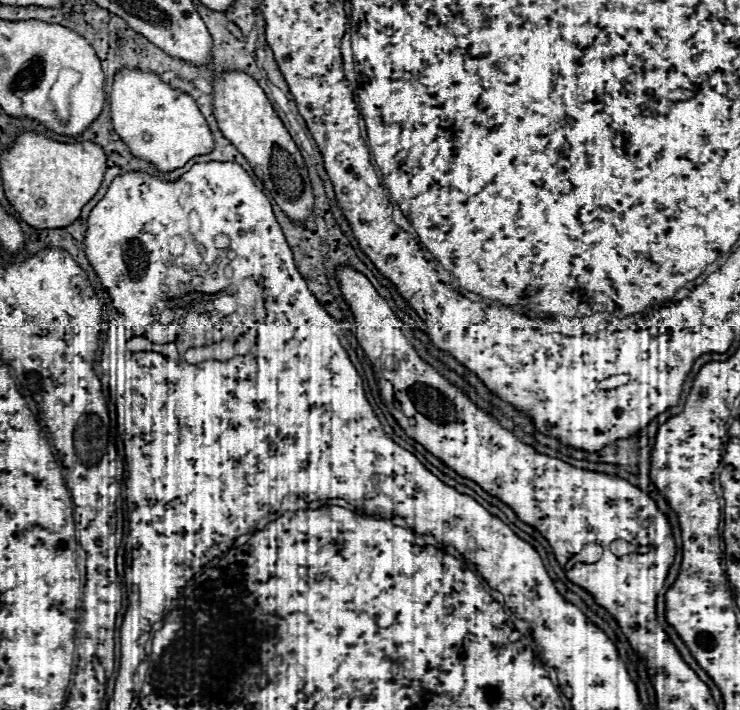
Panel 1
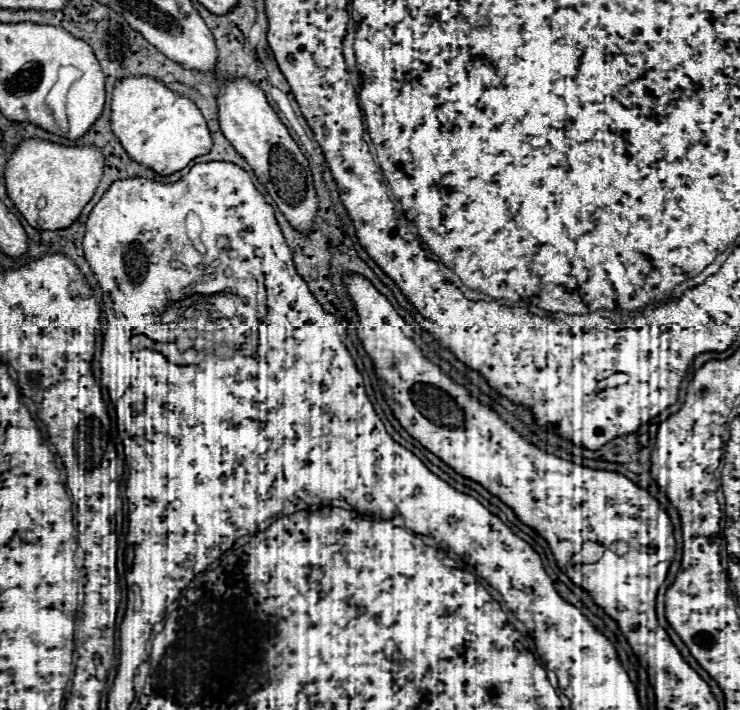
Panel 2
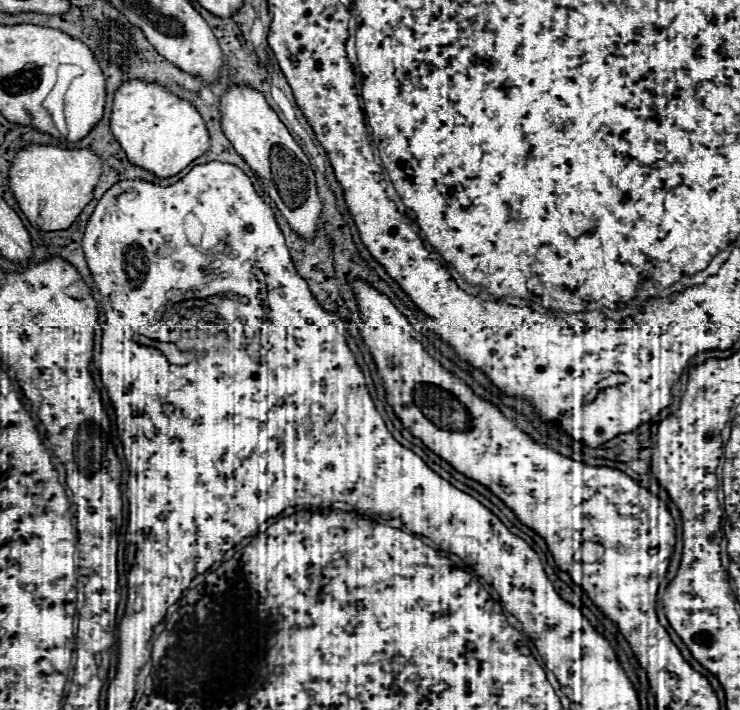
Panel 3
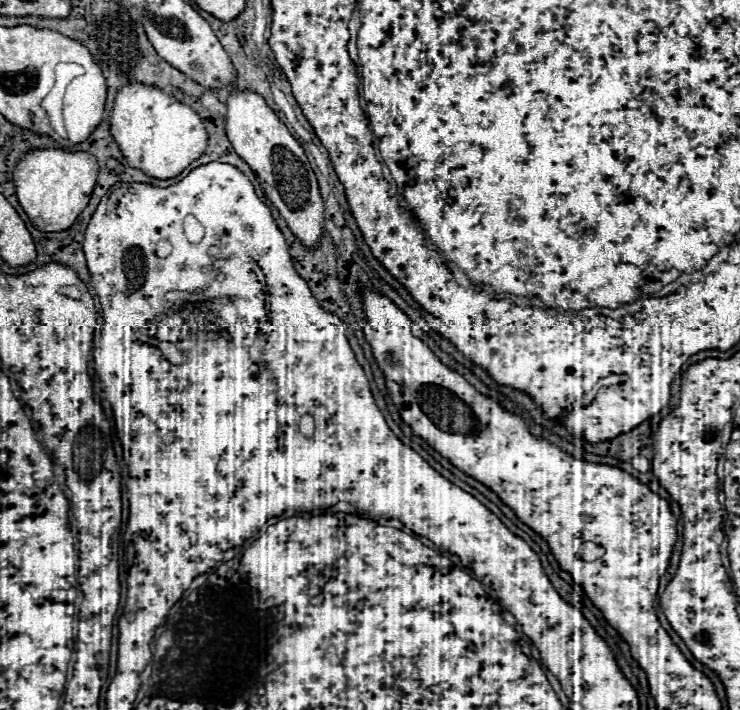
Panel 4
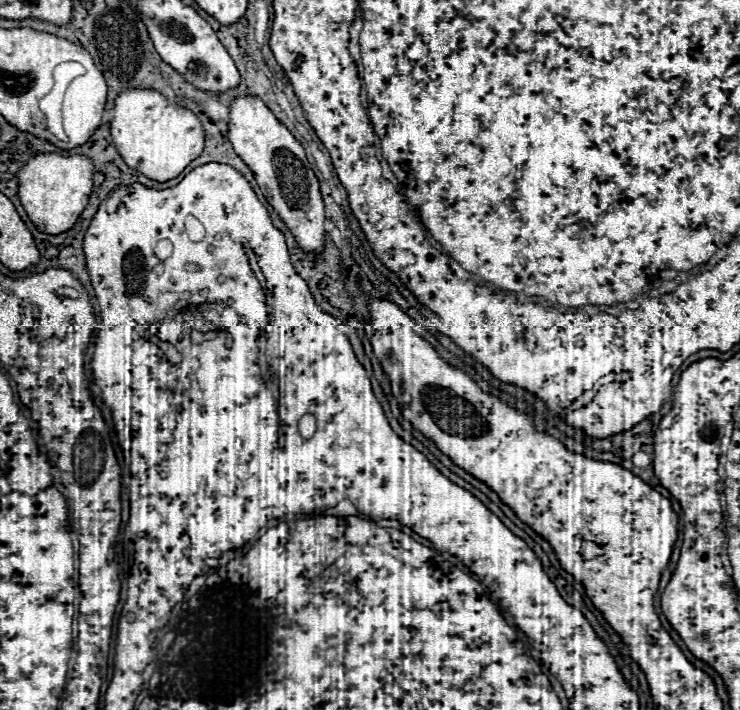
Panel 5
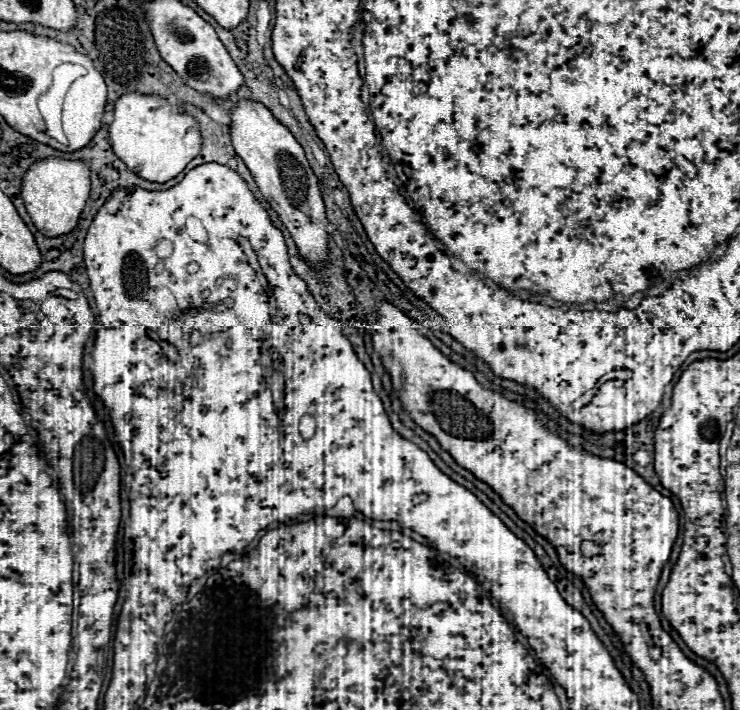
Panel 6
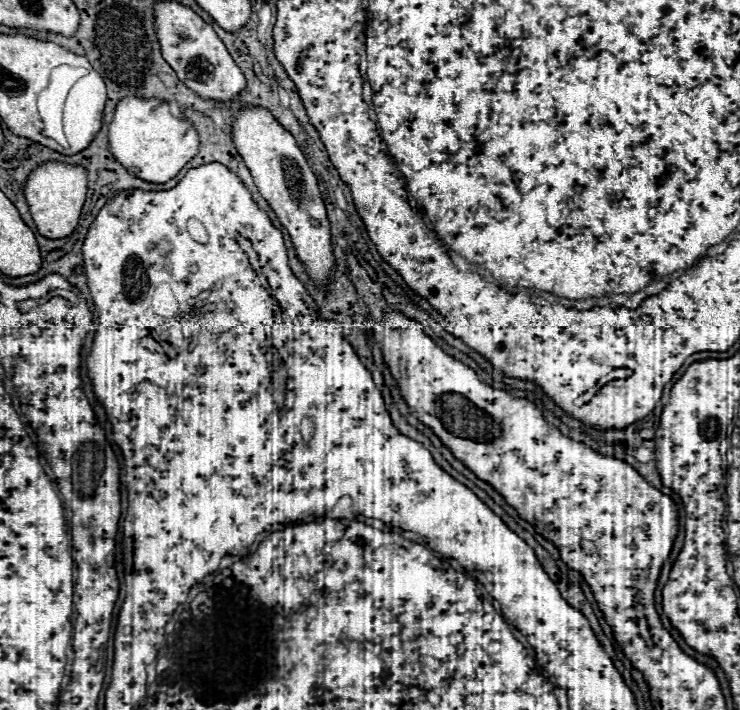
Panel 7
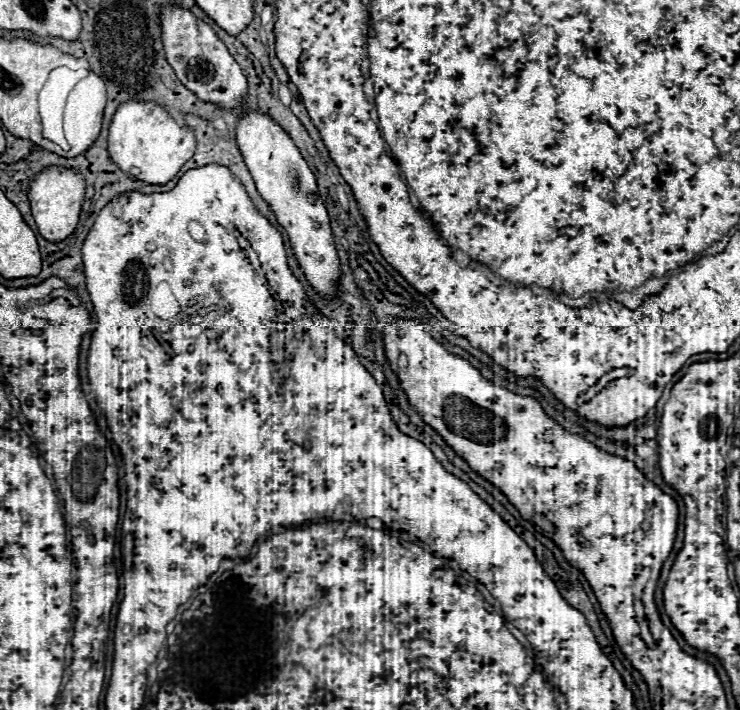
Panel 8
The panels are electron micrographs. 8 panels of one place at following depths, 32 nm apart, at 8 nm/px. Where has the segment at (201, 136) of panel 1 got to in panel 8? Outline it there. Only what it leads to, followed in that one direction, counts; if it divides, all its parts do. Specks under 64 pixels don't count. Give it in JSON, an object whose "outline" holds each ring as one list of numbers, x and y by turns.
{"outline":[[124,102,110,124,108,154,112,162,134,180,166,184,194,156,196,138,188,126,180,126,164,106,156,102]]}

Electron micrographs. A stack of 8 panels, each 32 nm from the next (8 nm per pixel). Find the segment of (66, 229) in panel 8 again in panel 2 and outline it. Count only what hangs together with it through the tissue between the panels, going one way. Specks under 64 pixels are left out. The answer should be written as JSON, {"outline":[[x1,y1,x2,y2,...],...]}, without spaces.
{"outline":[[30,138,6,160,6,192,36,230,64,230,92,200,102,170,104,158,94,146,62,146]]}

